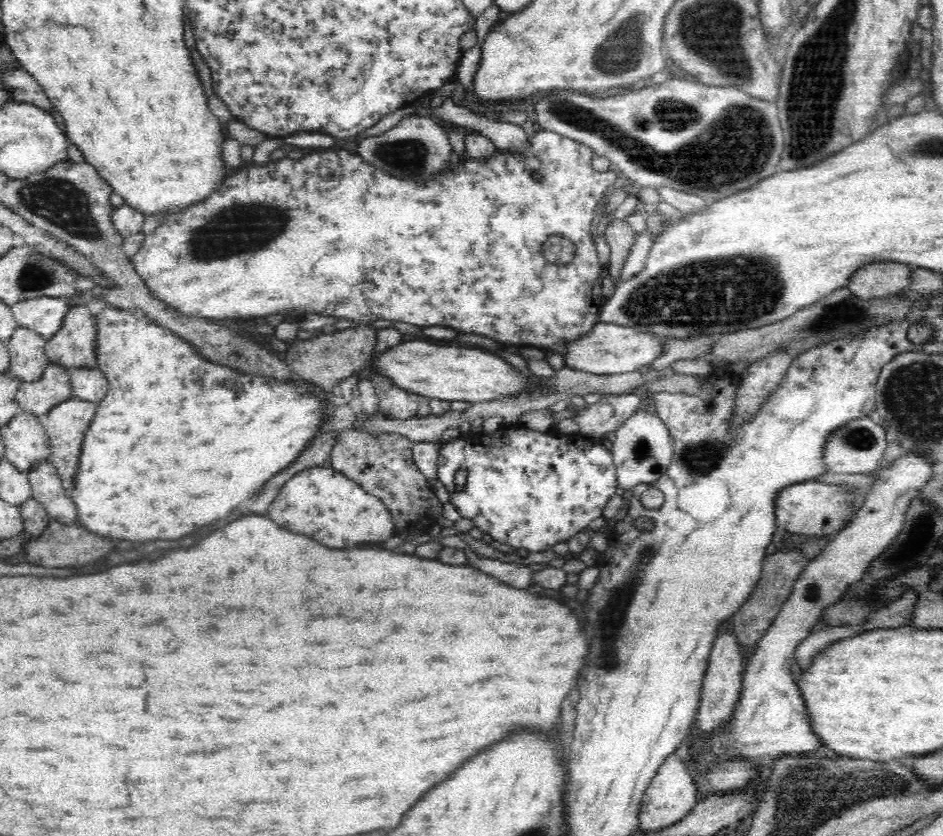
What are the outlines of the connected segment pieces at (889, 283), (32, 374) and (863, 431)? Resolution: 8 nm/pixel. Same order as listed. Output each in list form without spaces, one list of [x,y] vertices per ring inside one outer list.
[[[874,261],[850,277],[847,289],[858,298],[890,297],[909,284],[910,266],[894,261]]]
[[[19,326],[7,343],[10,355],[8,374],[21,383],[40,380],[50,363],[45,355],[46,341],[36,331]]]
[[[869,417],[852,420],[844,424],[828,440],[826,455],[823,459],[827,463],[828,472],[836,474],[875,474],[880,469],[880,462],[884,458],[884,452],[888,448],[889,440],[885,428],[872,422]]]

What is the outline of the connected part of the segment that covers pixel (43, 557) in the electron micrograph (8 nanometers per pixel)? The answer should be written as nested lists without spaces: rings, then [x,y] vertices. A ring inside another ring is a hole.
[[[51,521],[42,535],[36,538],[32,537],[26,542],[23,557],[19,562],[22,566],[30,563],[46,566],[46,568],[84,566],[84,564],[98,562],[100,558],[108,556],[112,550],[114,550],[114,544],[108,538],[90,532],[87,528],[80,526],[80,524],[60,524]]]

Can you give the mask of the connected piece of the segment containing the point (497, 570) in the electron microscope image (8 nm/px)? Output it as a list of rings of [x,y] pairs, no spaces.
[[[470,556],[468,560],[470,560],[472,568],[476,568],[512,588],[526,588],[534,574],[534,571],[530,569],[531,564],[522,565],[488,558],[476,558],[476,556]]]

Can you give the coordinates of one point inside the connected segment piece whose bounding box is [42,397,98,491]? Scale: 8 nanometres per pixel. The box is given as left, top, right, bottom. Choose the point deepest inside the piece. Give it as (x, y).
(66, 425)

